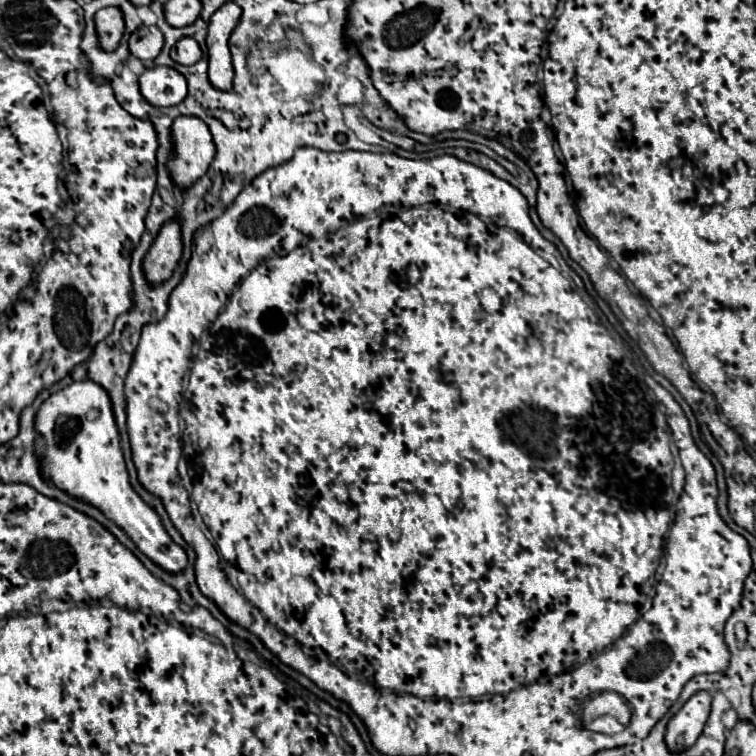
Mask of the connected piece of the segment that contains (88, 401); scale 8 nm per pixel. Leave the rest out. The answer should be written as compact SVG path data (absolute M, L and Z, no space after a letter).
M76 381L50 395L36 415L36 429L46 439L46 451L40 453L42 475L46 479L70 495L98 507L128 533L146 557L150 557L164 571L178 573L186 567L186 551L172 541L158 513L142 501L128 481L110 393L106 393L102 385L94 381Z

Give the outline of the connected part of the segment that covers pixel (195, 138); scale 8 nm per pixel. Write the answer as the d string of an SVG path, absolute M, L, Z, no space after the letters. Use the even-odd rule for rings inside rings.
M178 117L172 123L172 137L174 137L174 145L176 145L176 155L168 161L168 169L172 171L174 179L178 185L188 187L192 185L196 179L200 179L208 165L214 159L214 139L210 137L210 127L200 119L200 117Z

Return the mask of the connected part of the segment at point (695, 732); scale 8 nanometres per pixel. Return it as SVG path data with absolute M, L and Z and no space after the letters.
M698 691L688 703L668 721L666 745L670 751L680 751L696 743L700 737L712 709L712 695L708 691Z

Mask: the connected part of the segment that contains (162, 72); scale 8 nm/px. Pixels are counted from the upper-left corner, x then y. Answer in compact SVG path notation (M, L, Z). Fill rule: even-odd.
M164 65L150 67L140 75L140 93L150 105L156 107L180 105L188 93L186 77Z

